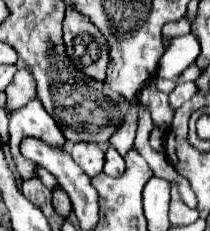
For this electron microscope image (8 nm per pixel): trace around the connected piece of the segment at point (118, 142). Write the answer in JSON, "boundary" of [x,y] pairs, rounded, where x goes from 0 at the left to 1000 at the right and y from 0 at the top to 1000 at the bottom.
{"boundary":[[[643,476],[614,485],[614,502],[595,511],[586,545],[567,545],[567,563],[538,580],[538,597],[519,606],[519,623],[576,658],[576,675],[595,675],[624,641],[633,641],[633,606],[652,580],[652,494]]]}

